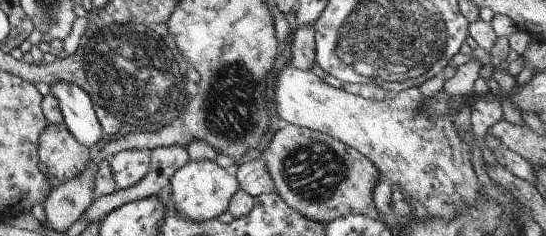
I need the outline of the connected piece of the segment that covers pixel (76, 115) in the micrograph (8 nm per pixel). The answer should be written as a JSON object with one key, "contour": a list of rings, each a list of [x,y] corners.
{"contour":[[[58,81],[49,87],[50,94],[58,101],[63,124],[72,137],[86,148],[96,145],[104,134],[94,113],[94,105],[86,92],[78,85],[64,81]]]}

